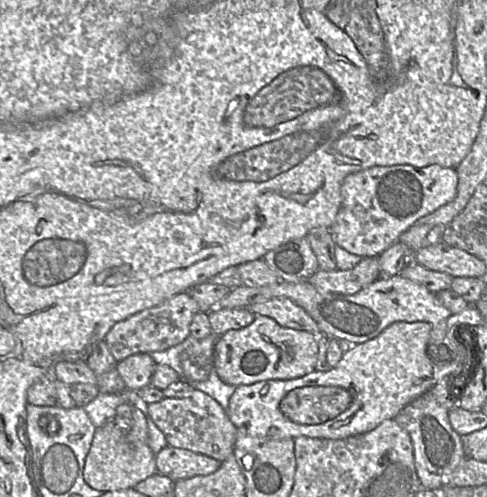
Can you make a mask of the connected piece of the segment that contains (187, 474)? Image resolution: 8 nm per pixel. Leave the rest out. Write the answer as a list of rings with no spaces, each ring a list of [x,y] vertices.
[[[169,445],[155,455],[155,462],[157,473],[173,481],[209,475],[221,465],[220,461],[208,456]]]

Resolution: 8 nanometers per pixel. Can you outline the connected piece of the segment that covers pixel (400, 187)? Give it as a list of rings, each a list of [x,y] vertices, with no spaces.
[[[408,164],[373,166],[351,173],[342,182],[342,204],[336,220],[330,228],[335,243],[351,254],[362,258],[378,257],[420,218],[451,202],[457,194],[458,175],[455,168],[436,164],[414,167]]]

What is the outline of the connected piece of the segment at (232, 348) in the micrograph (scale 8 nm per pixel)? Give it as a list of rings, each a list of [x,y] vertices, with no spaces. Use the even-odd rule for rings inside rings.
[[[255,315],[254,321],[248,326],[229,330],[218,337],[214,348],[214,370],[224,383],[235,386],[249,385],[262,380],[290,380],[313,372],[317,354],[317,335],[303,330],[285,328],[272,318]]]

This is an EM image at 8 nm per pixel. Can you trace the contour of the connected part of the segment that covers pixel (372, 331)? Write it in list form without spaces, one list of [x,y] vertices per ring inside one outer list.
[[[400,274],[381,277],[351,295],[321,293],[308,280],[294,283],[278,281],[261,287],[241,285],[231,289],[219,301],[216,308],[247,308],[272,298],[289,298],[316,321],[322,335],[343,339],[352,345],[365,343],[377,337],[395,322],[427,322],[432,325],[428,345],[431,343],[441,345],[447,335],[446,320],[452,315],[452,312],[439,302],[435,294]]]

